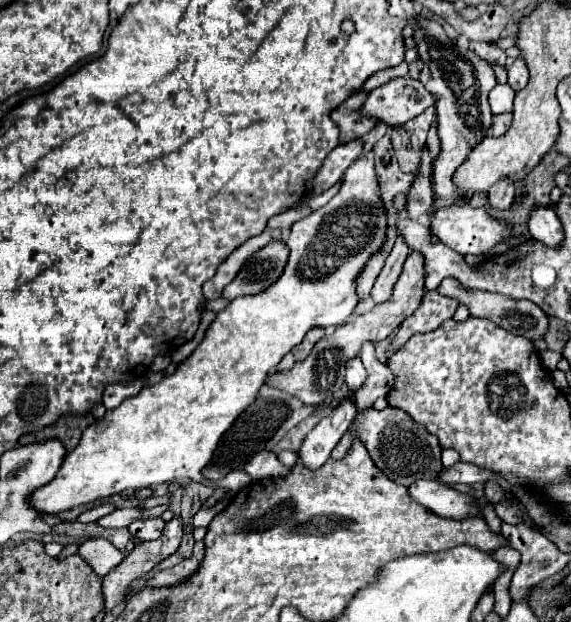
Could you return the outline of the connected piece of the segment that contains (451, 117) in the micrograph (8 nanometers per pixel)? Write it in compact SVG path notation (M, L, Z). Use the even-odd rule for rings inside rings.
M430 18L414 20L414 40L418 44L420 60L424 68L428 68L430 76L424 80L426 88L438 96L438 136L440 136L440 154L434 158L432 166L432 190L434 190L434 204L432 210L448 208L448 206L462 206L468 202L470 194L458 190L452 178L458 166L462 166L476 144L486 138L486 132L492 126L492 112L488 104L488 92L498 84L494 70L482 58L478 58L470 50L460 50L452 40L446 36L444 28Z

